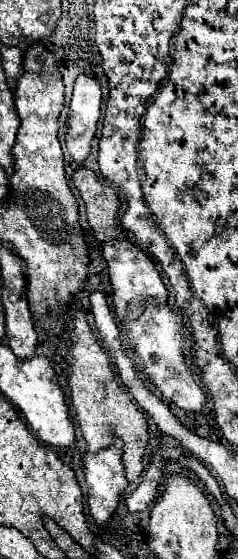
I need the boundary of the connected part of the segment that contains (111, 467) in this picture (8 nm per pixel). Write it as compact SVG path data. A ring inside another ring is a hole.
M114 439L114 445L100 453L86 453L84 465L90 515L98 525L106 525L118 509L120 495L128 487L122 463L122 441Z

